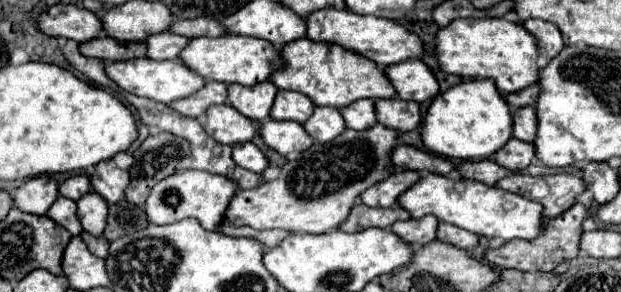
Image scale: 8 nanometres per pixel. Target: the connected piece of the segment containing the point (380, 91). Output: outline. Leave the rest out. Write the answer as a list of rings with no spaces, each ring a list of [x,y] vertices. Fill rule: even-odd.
[[[307,38],[295,40],[281,48],[283,68],[271,72],[269,82],[273,82],[279,90],[295,90],[311,98],[315,106],[331,106],[345,108],[347,104],[359,98],[393,98],[395,88],[389,84],[387,76],[381,68],[355,52],[343,52],[341,46],[315,44]]]

